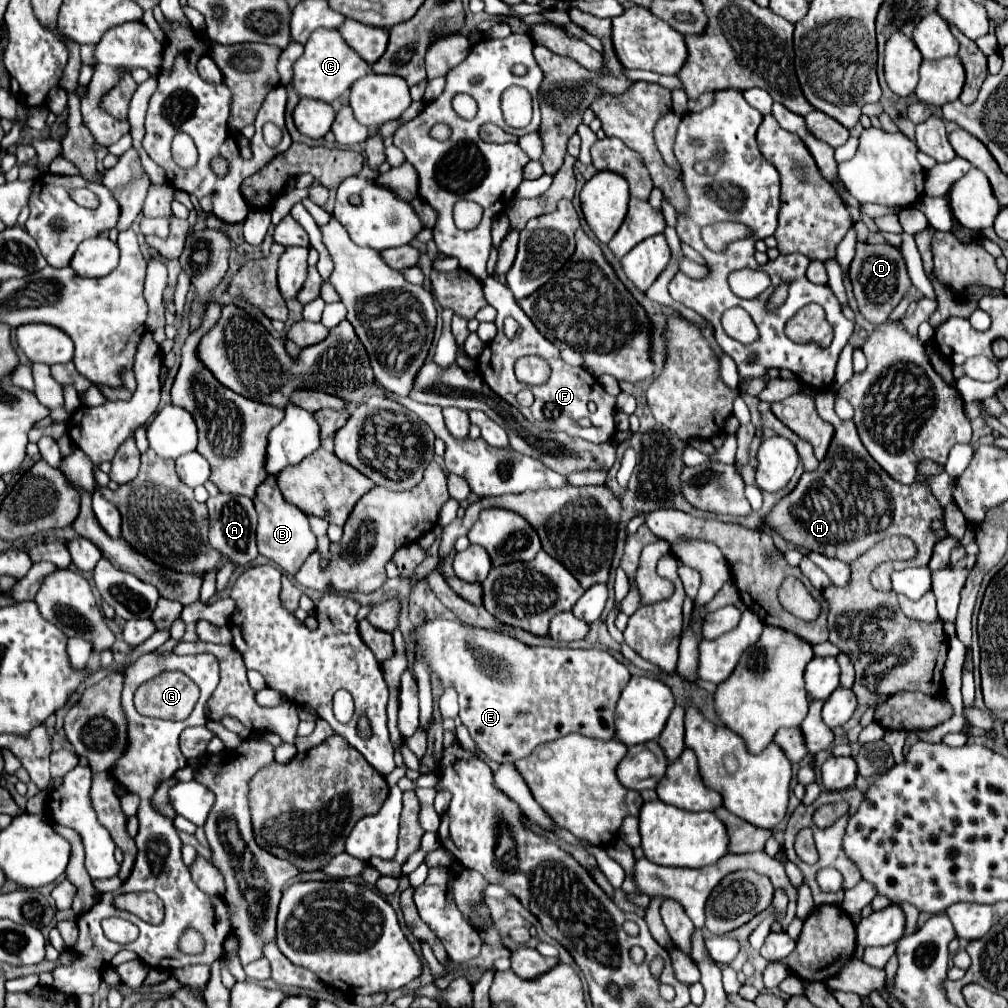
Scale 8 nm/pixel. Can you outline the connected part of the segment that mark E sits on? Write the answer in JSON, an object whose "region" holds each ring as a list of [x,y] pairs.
{"region":[[[443,618],[427,620],[415,626],[411,640],[413,644],[421,644],[423,660],[429,666],[429,672],[439,676],[443,688],[453,686],[457,690],[461,722],[467,726],[479,750],[499,764],[525,758],[535,746],[567,736],[571,732],[579,732],[581,736],[599,740],[615,738],[615,704],[619,694],[627,686],[631,674],[609,652],[527,646],[505,634],[475,630],[461,622],[451,622]]]}

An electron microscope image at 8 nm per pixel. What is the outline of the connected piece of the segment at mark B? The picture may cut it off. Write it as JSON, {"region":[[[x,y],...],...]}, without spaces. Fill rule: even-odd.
{"region":[[[269,476],[255,494],[255,508],[259,514],[259,526],[257,526],[257,546],[259,554],[279,564],[285,572],[297,574],[297,570],[303,566],[305,558],[309,558],[317,550],[317,540],[309,528],[309,518],[297,508],[291,506],[279,492],[275,476]]]}

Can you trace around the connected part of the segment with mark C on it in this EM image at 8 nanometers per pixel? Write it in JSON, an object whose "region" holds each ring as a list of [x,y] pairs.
{"region":[[[315,30],[311,38],[305,44],[303,56],[293,64],[293,78],[291,86],[301,98],[311,100],[323,100],[331,104],[335,98],[339,98],[355,80],[363,78],[367,74],[367,62],[361,60],[361,56],[351,50],[341,34],[337,30]]]}

